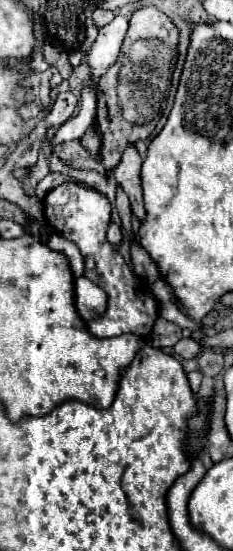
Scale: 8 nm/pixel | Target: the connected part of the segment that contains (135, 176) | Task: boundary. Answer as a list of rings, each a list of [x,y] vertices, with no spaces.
[[[127,146],[119,166],[113,170],[113,176],[115,176],[117,184],[123,188],[123,192],[129,196],[133,216],[137,216],[139,222],[145,222],[143,188],[141,188],[141,162],[143,160],[137,154],[135,146]]]

